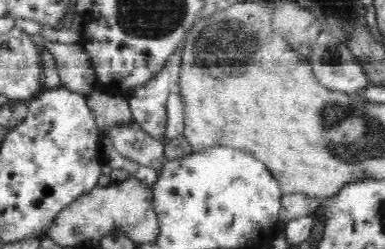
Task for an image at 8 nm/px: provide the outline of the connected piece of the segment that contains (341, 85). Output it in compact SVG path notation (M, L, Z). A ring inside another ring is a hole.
M310 59L314 75L319 83L334 92L357 92L369 86L365 75L365 66L357 63L341 63L341 65L319 65Z

